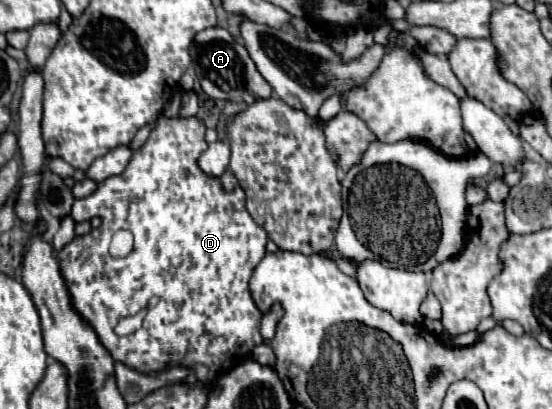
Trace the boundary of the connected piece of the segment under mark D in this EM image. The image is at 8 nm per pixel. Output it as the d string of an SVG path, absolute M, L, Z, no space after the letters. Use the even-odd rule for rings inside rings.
M160 116L150 130L146 144L136 150L120 176L110 176L98 184L96 192L80 198L72 206L72 220L84 222L94 216L102 218L100 228L74 238L58 252L60 272L64 276L74 310L88 322L100 344L116 362L148 374L162 372L174 366L188 368L184 382L212 384L224 370L250 358L254 346L262 344L260 320L262 312L256 308L248 280L252 270L266 254L268 234L246 212L246 196L240 186L232 192L222 188L220 178L208 176L200 170L198 158L208 148L204 140L206 126L198 116L166 118ZM128 228L134 234L134 250L126 258L112 258L108 252L112 232ZM158 298L154 306L150 302ZM146 308L142 328L130 336L116 336L114 326L126 316L136 316Z

